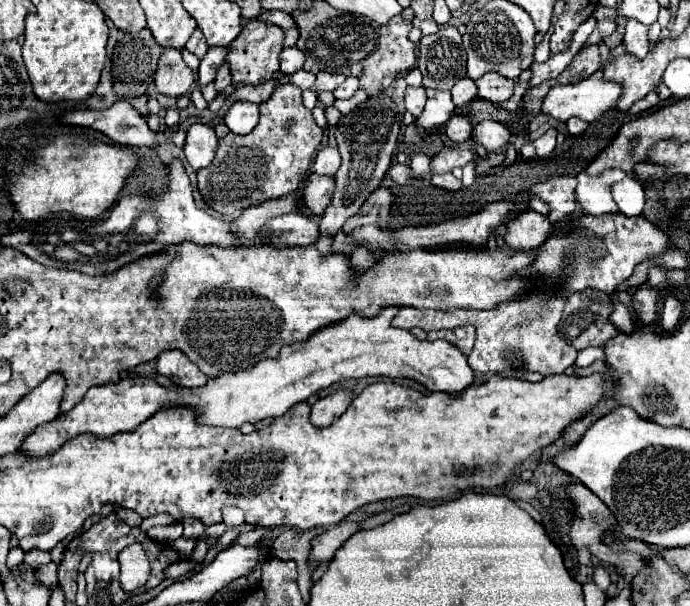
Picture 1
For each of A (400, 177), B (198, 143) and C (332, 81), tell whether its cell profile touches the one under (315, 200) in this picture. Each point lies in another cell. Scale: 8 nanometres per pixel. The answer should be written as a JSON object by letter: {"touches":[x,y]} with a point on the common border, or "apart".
{"A":"apart","B":"apart","C":"apart"}

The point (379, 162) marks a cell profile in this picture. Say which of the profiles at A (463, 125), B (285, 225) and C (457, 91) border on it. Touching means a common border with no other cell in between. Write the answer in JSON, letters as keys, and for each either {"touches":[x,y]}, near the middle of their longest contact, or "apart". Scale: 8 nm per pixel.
{"A":"apart","B":{"touches":[319,231]},"C":"apart"}

